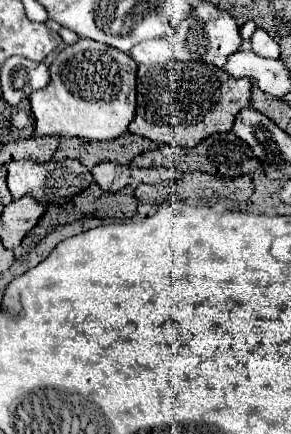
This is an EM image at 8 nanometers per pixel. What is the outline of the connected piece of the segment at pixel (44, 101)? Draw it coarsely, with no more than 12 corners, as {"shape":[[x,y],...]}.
{"shape":[[84,38],[28,96],[36,136],[114,140],[136,62]]}

